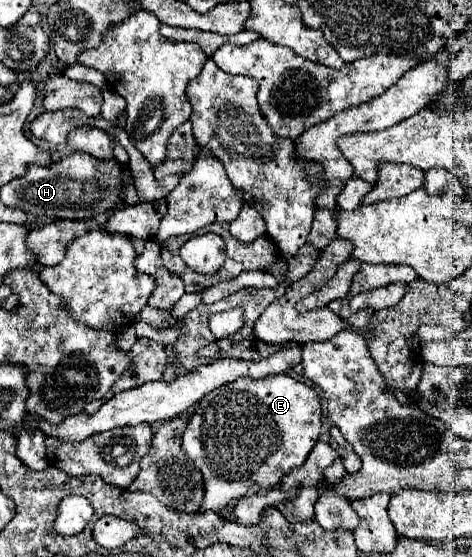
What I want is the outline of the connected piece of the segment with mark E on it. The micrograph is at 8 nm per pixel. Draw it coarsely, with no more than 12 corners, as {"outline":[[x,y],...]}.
{"outline":[[287,374],[203,396],[183,436],[201,512],[277,486],[319,432]]}

